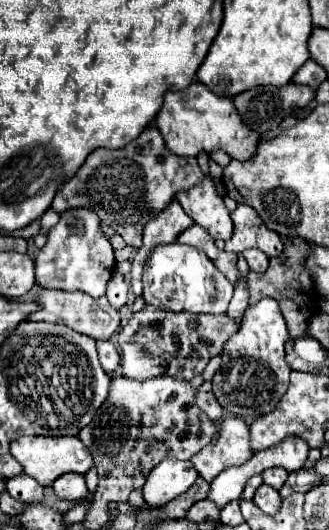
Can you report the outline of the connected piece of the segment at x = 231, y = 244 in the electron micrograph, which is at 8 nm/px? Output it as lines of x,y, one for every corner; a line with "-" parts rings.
238,205
232,211
234,221
234,235
226,241
226,251
242,253
244,249
256,247
264,251
268,257
276,257
282,253
284,243
276,231
270,231
260,217
256,217
256,211
252,211
248,205

